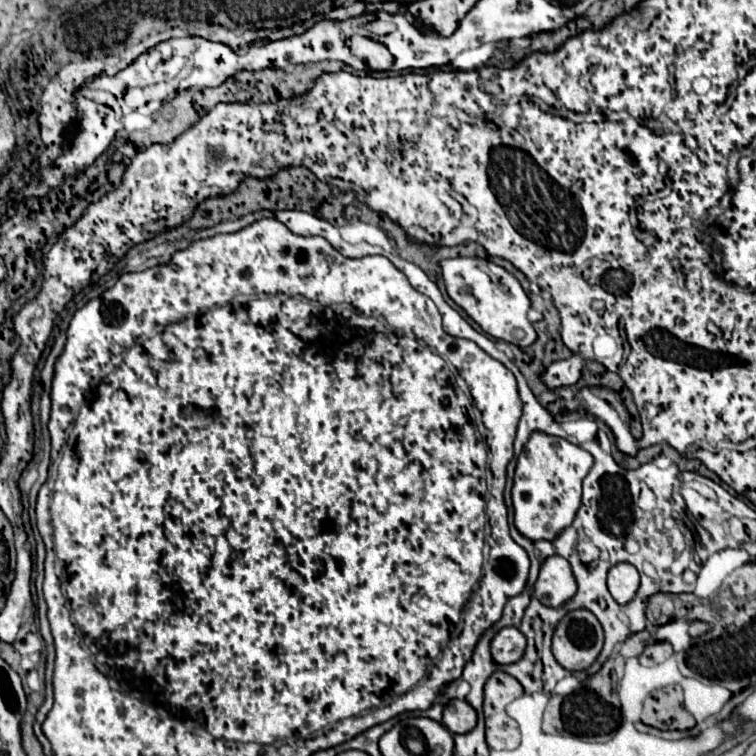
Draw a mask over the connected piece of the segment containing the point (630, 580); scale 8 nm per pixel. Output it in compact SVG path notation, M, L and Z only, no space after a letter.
M627 562L613 566L613 570L609 570L609 576L607 576L607 588L617 604L621 604L621 606L629 604L639 590L637 568Z

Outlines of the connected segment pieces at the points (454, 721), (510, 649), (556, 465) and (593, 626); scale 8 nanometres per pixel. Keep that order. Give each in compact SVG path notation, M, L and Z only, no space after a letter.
M451 700L443 710L443 726L451 734L467 734L477 724L477 712L465 700Z
M503 628L491 642L491 654L497 664L513 664L525 652L527 640L519 628Z
M531 434L519 456L513 484L515 526L529 540L553 542L577 516L581 506L581 484L593 466L591 454L583 448L547 434Z
M589 610L569 612L555 628L553 656L569 672L587 670L603 646L603 628Z

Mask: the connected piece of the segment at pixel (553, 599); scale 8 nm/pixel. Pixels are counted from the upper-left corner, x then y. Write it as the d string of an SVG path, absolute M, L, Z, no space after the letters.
M561 556L547 558L541 566L541 572L535 584L537 600L543 606L559 608L575 594L577 594L577 582L575 582L569 562Z

